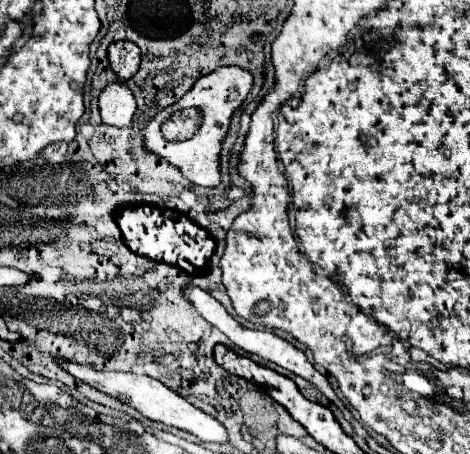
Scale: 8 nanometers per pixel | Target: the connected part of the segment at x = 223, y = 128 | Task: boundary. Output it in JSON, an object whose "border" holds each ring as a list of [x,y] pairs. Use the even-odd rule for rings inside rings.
{"border":[[[223,66],[223,68],[213,70],[207,76],[201,76],[185,96],[181,96],[175,104],[159,110],[155,116],[151,116],[145,122],[145,128],[143,128],[145,150],[151,152],[151,154],[157,154],[163,160],[167,160],[169,164],[177,166],[181,170],[181,174],[189,182],[193,182],[197,186],[205,186],[205,188],[217,186],[221,182],[221,174],[219,174],[221,140],[227,134],[231,114],[241,106],[241,102],[249,94],[251,86],[253,86],[253,76],[247,70],[237,68],[237,66]],[[185,108],[197,108],[201,112],[201,126],[199,126],[199,130],[195,132],[195,136],[191,140],[185,140],[185,142],[167,142],[161,136],[161,130],[159,130],[163,118],[171,116],[177,110],[185,110]]]}

